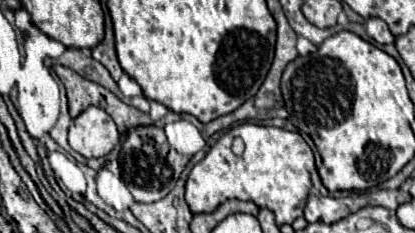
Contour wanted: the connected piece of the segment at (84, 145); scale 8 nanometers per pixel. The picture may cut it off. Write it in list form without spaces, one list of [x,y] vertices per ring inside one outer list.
[[[87,108],[69,128],[69,144],[85,158],[107,156],[119,142],[113,118],[101,108]]]

